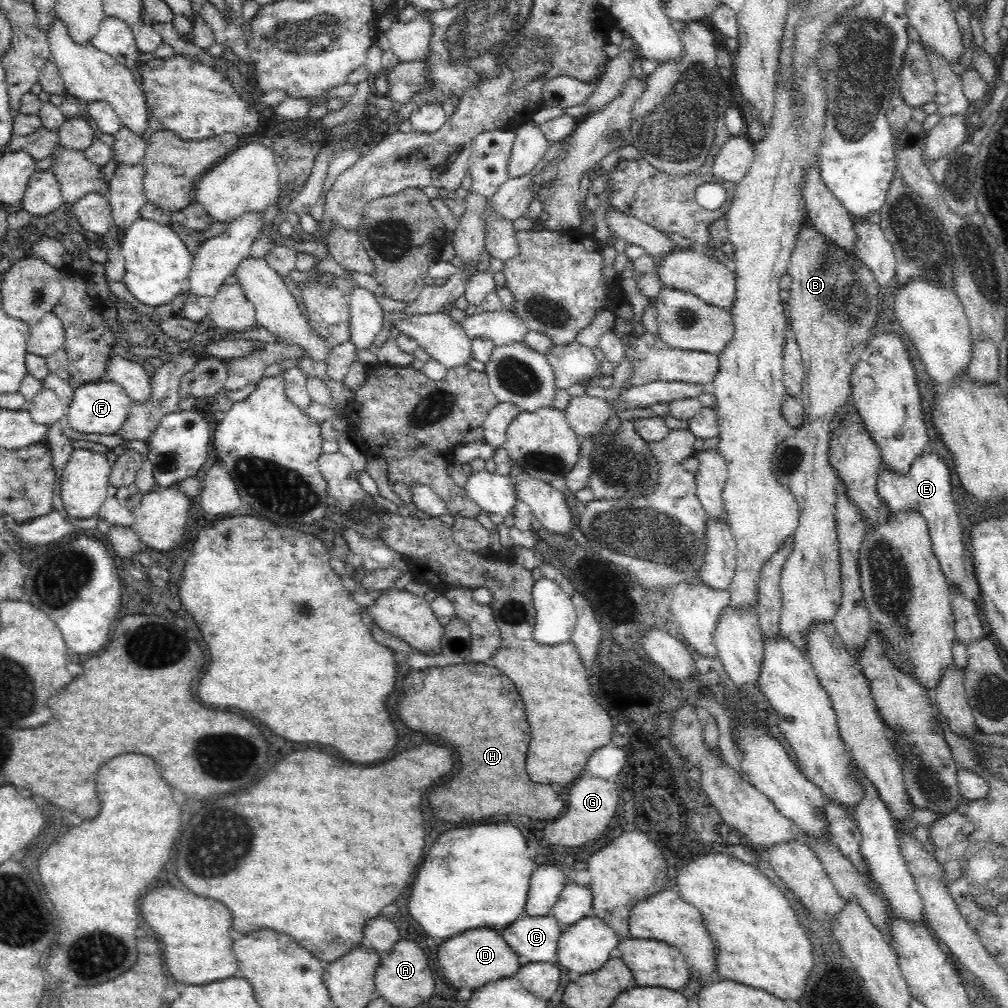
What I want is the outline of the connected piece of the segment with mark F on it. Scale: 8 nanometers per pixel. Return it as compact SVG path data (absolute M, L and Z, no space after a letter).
M101 380L91 381L74 389L63 421L72 430L82 434L117 434L123 427L130 406L130 397L120 384Z

